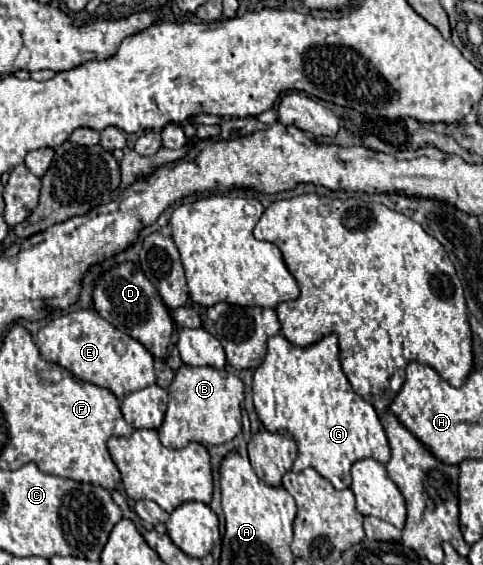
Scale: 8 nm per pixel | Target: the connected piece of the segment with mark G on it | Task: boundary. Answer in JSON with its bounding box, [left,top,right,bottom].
[253,334,391,490]

